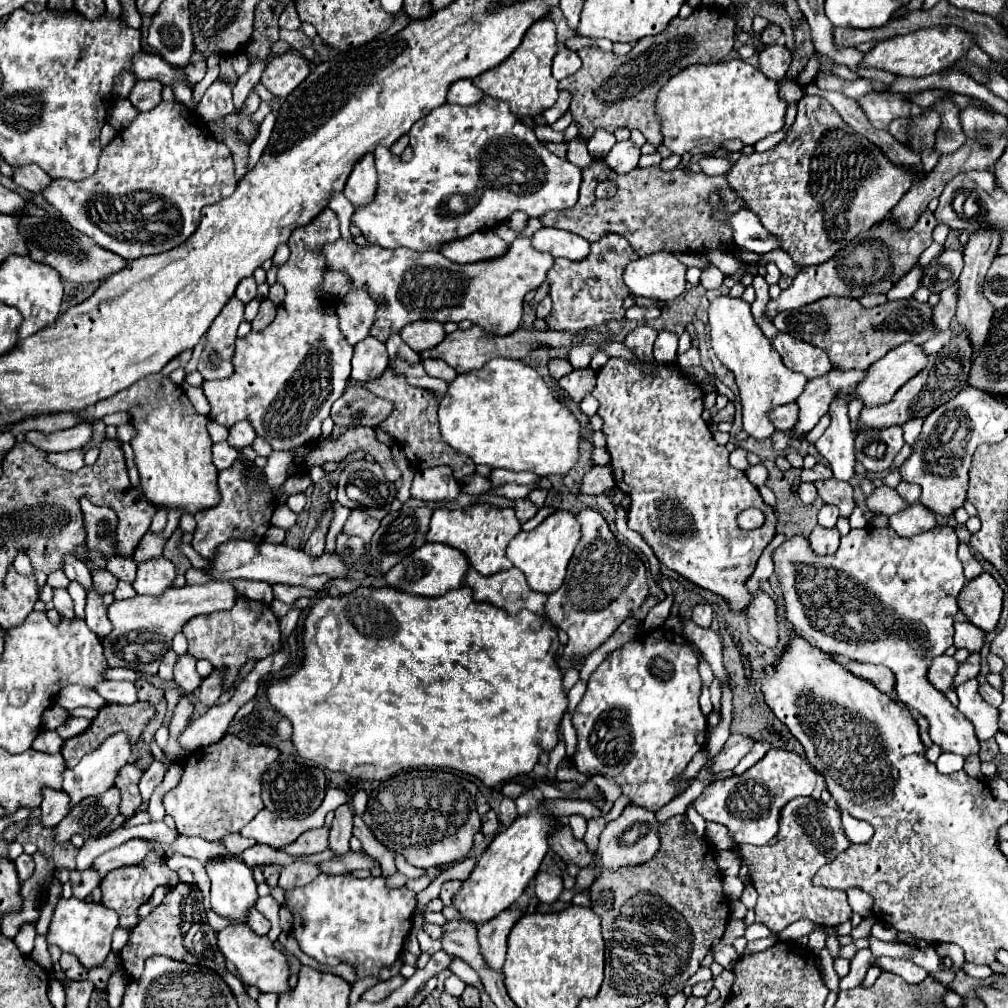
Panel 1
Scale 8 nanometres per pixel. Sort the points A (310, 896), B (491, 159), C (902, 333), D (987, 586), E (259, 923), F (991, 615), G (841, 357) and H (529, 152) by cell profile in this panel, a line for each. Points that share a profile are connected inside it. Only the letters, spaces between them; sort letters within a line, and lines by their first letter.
A
B H
C G
D F
E

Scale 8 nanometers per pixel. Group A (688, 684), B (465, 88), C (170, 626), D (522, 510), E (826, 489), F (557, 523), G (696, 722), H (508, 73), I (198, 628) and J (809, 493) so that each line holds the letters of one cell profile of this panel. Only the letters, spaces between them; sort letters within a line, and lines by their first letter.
A G
B
C
D
E
F
H
I
J

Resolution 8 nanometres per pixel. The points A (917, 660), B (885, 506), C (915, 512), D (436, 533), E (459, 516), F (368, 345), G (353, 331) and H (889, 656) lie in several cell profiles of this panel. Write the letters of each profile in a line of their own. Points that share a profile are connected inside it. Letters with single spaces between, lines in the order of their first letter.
A H
B
C
D E
F
G

